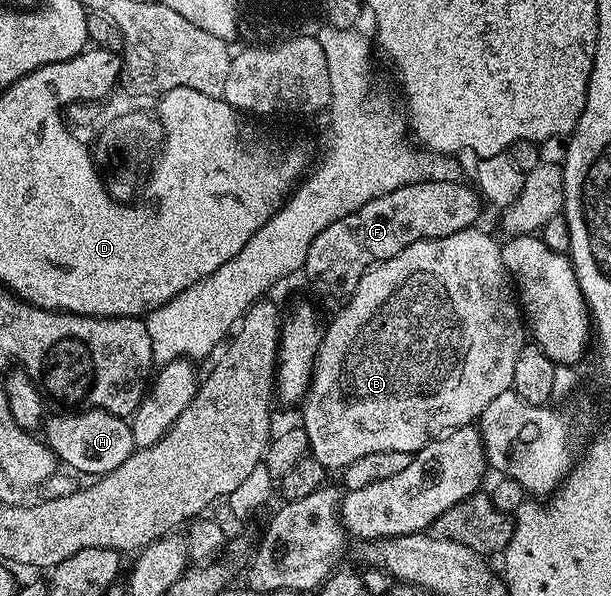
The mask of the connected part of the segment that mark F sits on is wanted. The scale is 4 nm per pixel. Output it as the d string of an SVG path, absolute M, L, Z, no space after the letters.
M458 180L407 184L363 204L363 208L351 212L351 216L327 224L327 228L311 240L303 267L303 275L317 293L316 301L321 301L329 312L339 311L351 300L355 288L359 288L361 277L378 262L391 260L391 256L419 240L451 236L451 232L476 227L483 198L472 185L463 183Z

